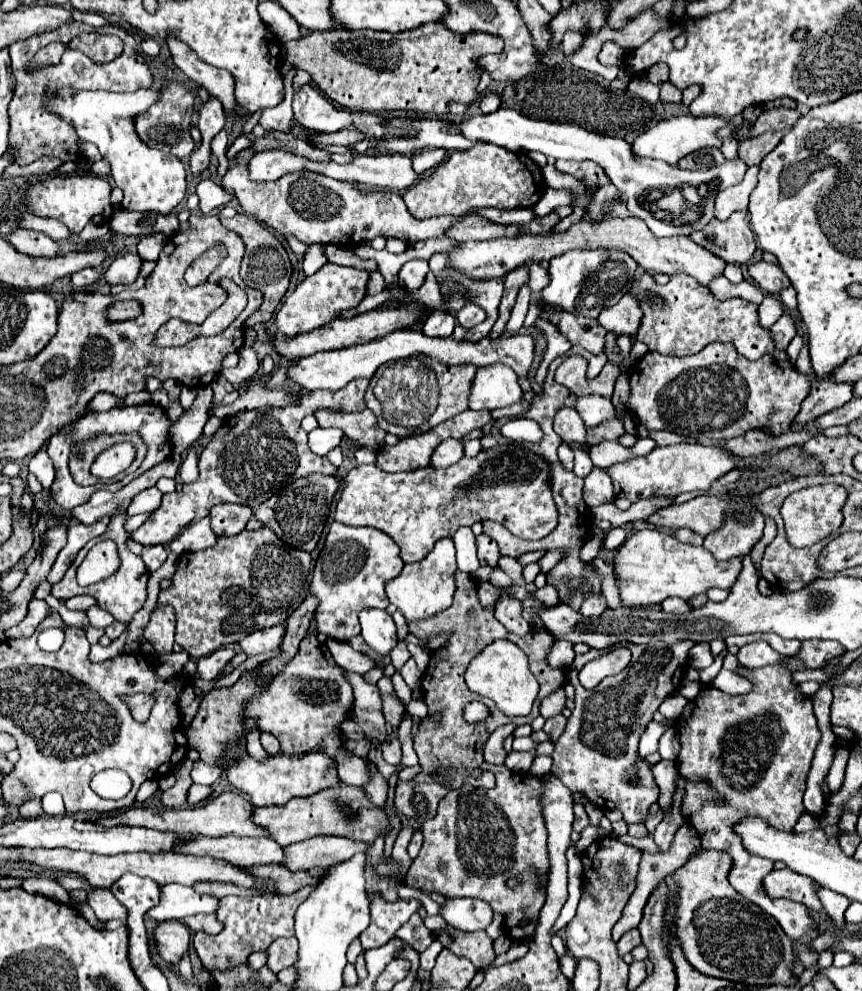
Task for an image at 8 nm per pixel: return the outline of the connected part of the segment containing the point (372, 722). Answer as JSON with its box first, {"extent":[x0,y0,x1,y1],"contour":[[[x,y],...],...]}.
{"extent":[344,672,386,742],"contour":[[[344,672],[346,680],[354,688],[354,716],[352,720],[362,728],[366,738],[384,742],[386,740],[386,726],[384,726],[384,714],[382,714],[382,698],[378,692],[378,686],[366,684],[360,674],[356,672]]]}

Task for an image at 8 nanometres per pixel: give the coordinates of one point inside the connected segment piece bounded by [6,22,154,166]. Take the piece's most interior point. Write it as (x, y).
(34, 131)

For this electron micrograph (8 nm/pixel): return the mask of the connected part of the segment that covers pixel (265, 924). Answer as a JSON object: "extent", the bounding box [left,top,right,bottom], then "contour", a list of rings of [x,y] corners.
{"extent":[194,886,312,972],"contour":[[[310,886],[294,892],[294,894],[278,894],[278,896],[226,896],[220,900],[216,918],[224,924],[222,932],[218,934],[206,934],[196,932],[194,934],[194,948],[204,964],[204,968],[228,972],[232,968],[238,968],[246,962],[246,958],[252,952],[266,950],[276,938],[280,936],[294,936],[294,912],[302,900],[312,892]]]}

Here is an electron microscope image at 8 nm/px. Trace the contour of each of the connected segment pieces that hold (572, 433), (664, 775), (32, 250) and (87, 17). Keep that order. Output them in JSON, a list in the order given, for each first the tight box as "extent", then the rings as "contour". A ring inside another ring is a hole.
[{"extent":[554,408,590,454],"contour":[[[574,408],[558,410],[554,418],[554,432],[562,438],[564,444],[578,444],[582,452],[590,454],[590,444],[586,442],[586,426]]]},{"extent":[652,760,678,810],"contour":[[[660,760],[658,764],[654,764],[652,768],[656,784],[660,788],[660,798],[658,804],[662,810],[666,810],[672,804],[672,794],[674,794],[674,782],[678,776],[678,766],[676,762],[668,762],[668,760]]]},{"extent":[6,230,58,258],"contour":[[[14,230],[6,234],[6,240],[10,240],[10,244],[18,248],[18,252],[26,252],[28,256],[44,256],[44,258],[58,256],[58,244],[40,232]]]},{"extent":[73,10,109,28],"contour":[[[73,10],[73,18],[75,21],[89,24],[94,28],[101,28],[109,24],[100,13],[96,12]]]}]

